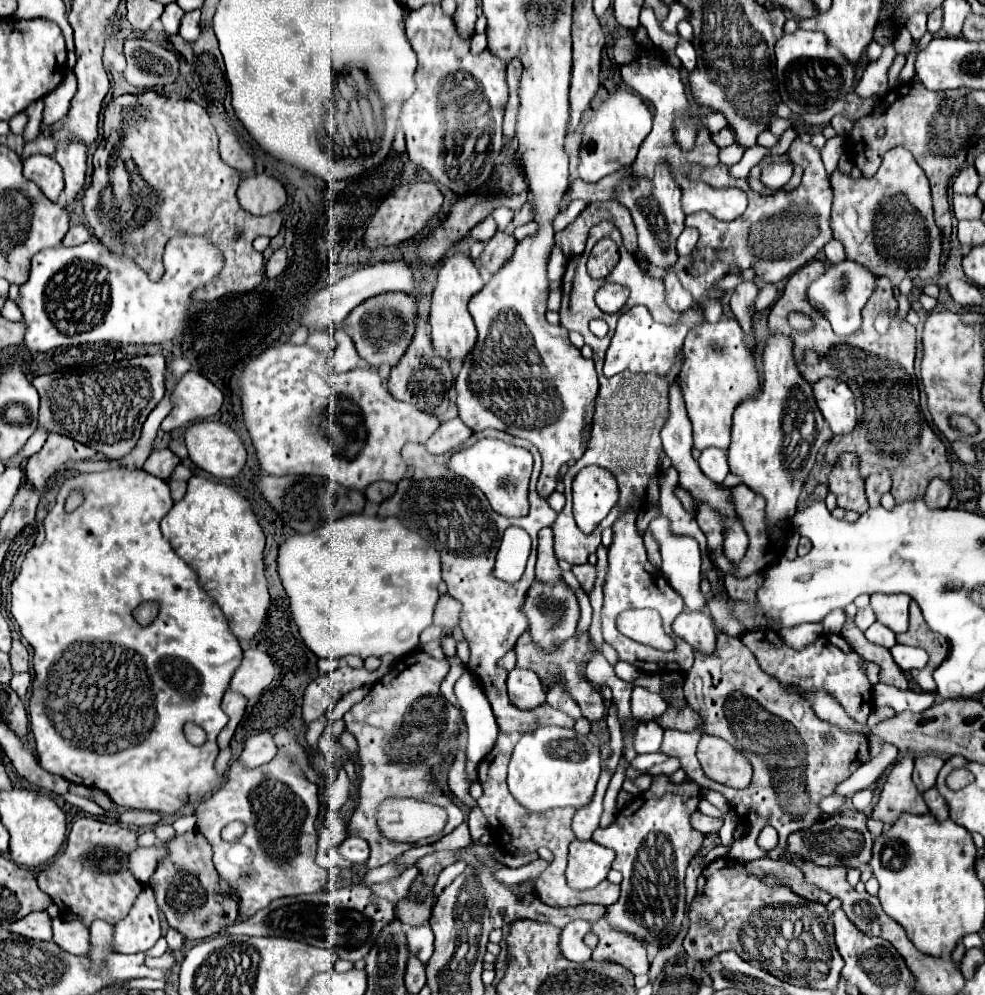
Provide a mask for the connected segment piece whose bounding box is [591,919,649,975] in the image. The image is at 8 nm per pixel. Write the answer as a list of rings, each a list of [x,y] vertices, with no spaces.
[[[599,919],[597,923],[593,923],[591,931],[599,939],[597,947],[593,949],[593,959],[617,961],[627,969],[631,969],[635,975],[649,971],[649,957],[647,957],[645,945],[641,943],[637,945],[637,941],[631,935],[611,929],[605,919]]]

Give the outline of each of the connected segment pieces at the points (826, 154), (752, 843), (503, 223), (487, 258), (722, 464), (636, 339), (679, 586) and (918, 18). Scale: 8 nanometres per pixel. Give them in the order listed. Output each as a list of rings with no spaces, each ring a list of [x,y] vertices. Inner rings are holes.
[[[833,137],[825,143],[825,147],[821,149],[821,157],[823,157],[823,165],[827,169],[827,175],[831,177],[833,171],[837,169],[837,161],[843,153],[843,137]]]
[[[719,635],[713,655],[695,653],[695,663],[691,671],[687,671],[683,691],[687,705],[699,713],[703,725],[689,733],[667,729],[661,751],[679,757],[689,779],[697,781],[705,789],[719,791],[743,819],[747,833],[735,841],[729,851],[729,857],[735,861],[747,863],[761,857],[781,859],[791,831],[801,829],[801,825],[817,823],[821,815],[819,801],[831,795],[835,787],[859,765],[869,761],[869,741],[865,735],[847,733],[833,727],[829,721],[821,721],[809,701],[805,701],[799,693],[783,689],[775,677],[763,673],[753,653],[739,637]],[[701,733],[725,739],[745,755],[753,767],[749,787],[731,789],[711,781],[703,773],[695,757]],[[823,733],[831,733],[835,741],[825,743]],[[765,825],[775,827],[779,833],[779,847],[773,851],[763,851],[757,845],[757,835]]]
[[[499,207],[499,209],[495,209],[495,211],[491,213],[491,217],[497,221],[497,229],[501,231],[501,229],[505,229],[505,227],[511,223],[513,211],[507,209],[507,207]]]
[[[501,231],[497,233],[493,239],[487,241],[483,253],[479,255],[479,263],[489,271],[489,273],[497,273],[507,261],[509,257],[513,255],[513,249],[515,249],[515,239],[507,233],[507,231]]]
[[[709,447],[699,455],[699,467],[703,471],[705,477],[709,477],[713,483],[723,483],[723,479],[729,475],[729,465],[727,465],[727,453],[717,449],[717,447]]]
[[[638,305],[625,311],[621,315],[621,321],[617,323],[615,335],[611,339],[611,345],[607,349],[605,357],[605,367],[603,373],[605,377],[613,377],[621,371],[633,371],[633,373],[653,373],[657,377],[667,377],[669,371],[673,369],[679,351],[683,347],[683,339],[689,329],[695,325],[701,325],[705,321],[703,309],[701,307],[691,307],[681,313],[679,321],[673,325],[661,325],[652,323],[652,316],[645,306]]]
[[[659,515],[657,519],[653,519],[649,527],[651,527],[655,539],[657,539],[659,545],[661,545],[661,555],[663,555],[661,573],[665,575],[665,579],[669,581],[669,585],[683,597],[687,611],[703,611],[703,609],[707,607],[709,595],[705,595],[705,593],[701,591],[701,552],[699,544],[693,537],[671,535],[671,531],[669,531],[669,521],[667,521],[663,515]]]
[[[917,12],[910,16],[905,26],[909,30],[914,42],[917,42],[927,32],[928,15],[925,12]]]

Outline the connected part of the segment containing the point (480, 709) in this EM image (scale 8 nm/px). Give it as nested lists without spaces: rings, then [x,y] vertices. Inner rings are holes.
[[[465,669],[455,683],[455,695],[459,707],[465,713],[467,725],[467,759],[479,763],[497,741],[497,723],[491,711],[491,705],[483,693],[477,677]]]

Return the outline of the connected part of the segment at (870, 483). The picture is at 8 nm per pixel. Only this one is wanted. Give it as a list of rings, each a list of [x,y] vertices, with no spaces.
[[[877,473],[873,477],[865,479],[865,495],[871,507],[879,507],[881,495],[891,489],[891,477],[889,473]]]

